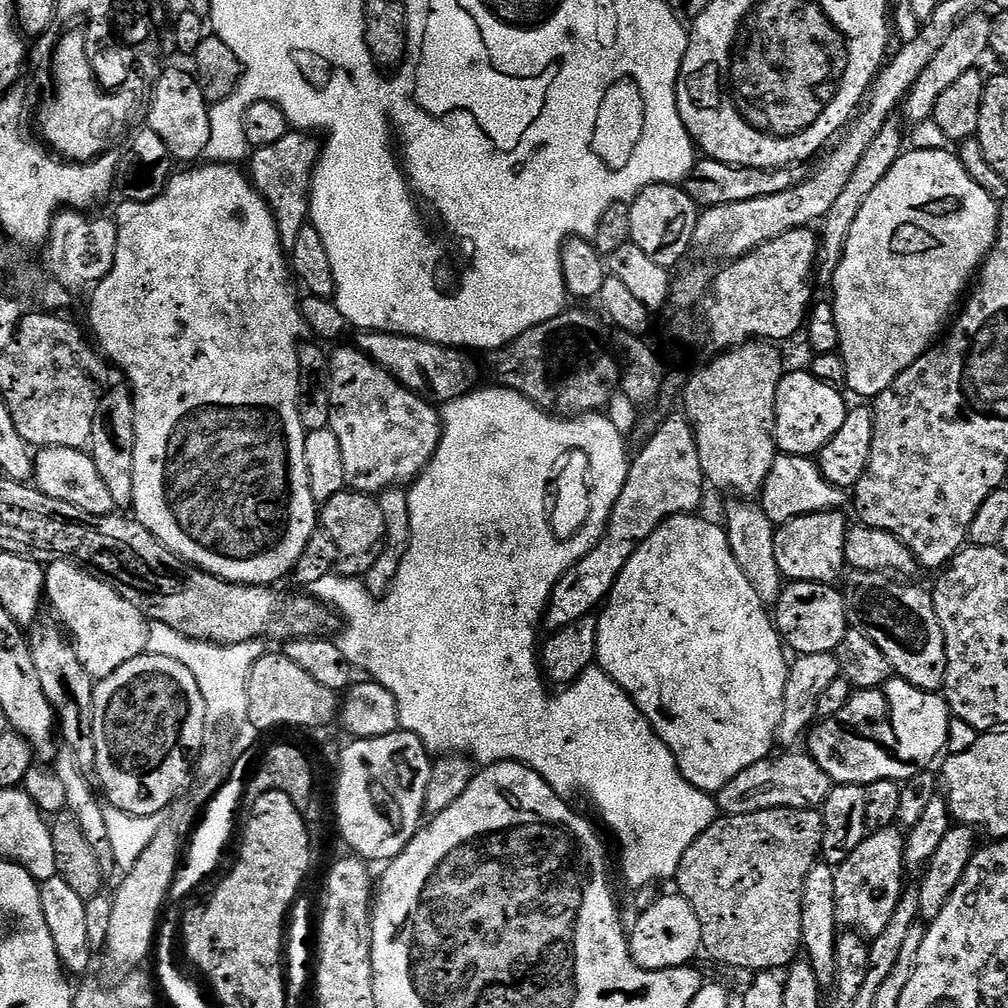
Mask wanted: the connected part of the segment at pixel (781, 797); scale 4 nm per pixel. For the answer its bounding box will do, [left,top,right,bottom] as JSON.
[715,750,834,816]

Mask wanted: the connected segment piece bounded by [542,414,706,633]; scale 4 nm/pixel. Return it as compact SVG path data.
M683 414L666 417L657 426L656 433L645 442L644 449L637 456L635 453L634 459L629 463L628 477L622 486L622 494L618 494L618 502L614 502L614 510L599 542L577 564L570 566L570 570L566 570L554 586L548 599L548 608L544 611L543 627L548 627L547 631L553 633L570 626L570 622L578 622L578 618L593 615L607 601L614 582L618 582L618 574L622 574L626 562L630 562L638 546L642 546L642 542L646 542L646 538L650 538L650 534L654 534L654 530L658 530L662 522L675 516L695 513L699 509L696 507L704 500L704 488L706 489L706 481L702 462L698 462L698 446L692 424Z

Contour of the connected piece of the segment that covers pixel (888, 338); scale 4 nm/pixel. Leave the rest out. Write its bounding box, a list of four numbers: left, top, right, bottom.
[830,148,1000,397]

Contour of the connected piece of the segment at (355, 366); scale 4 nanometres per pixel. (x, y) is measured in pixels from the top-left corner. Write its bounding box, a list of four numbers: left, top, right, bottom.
[326,346,442,494]

